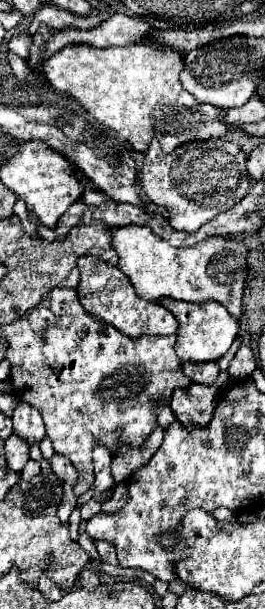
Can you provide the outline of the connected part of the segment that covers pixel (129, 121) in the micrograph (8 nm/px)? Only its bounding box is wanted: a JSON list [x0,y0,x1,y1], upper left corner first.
[42,43,228,151]

